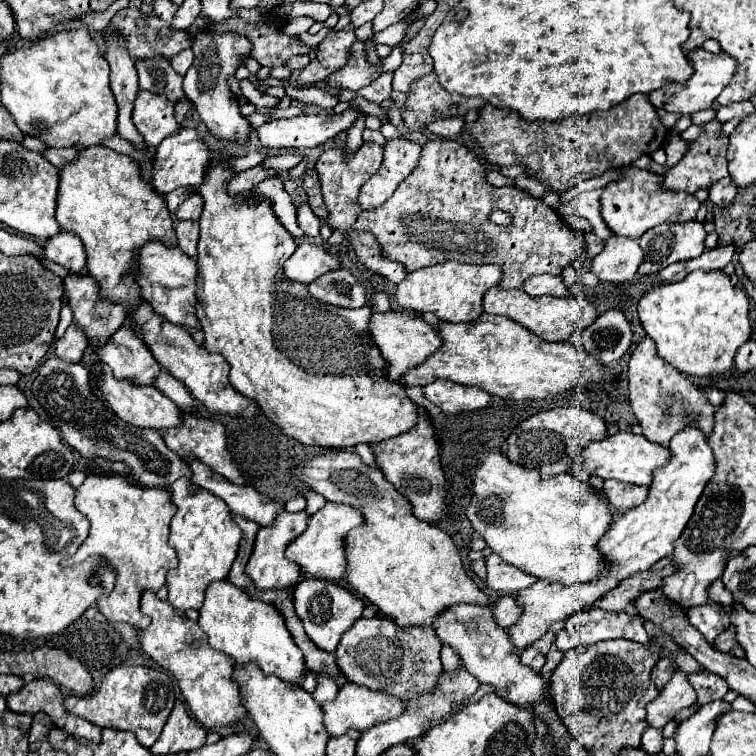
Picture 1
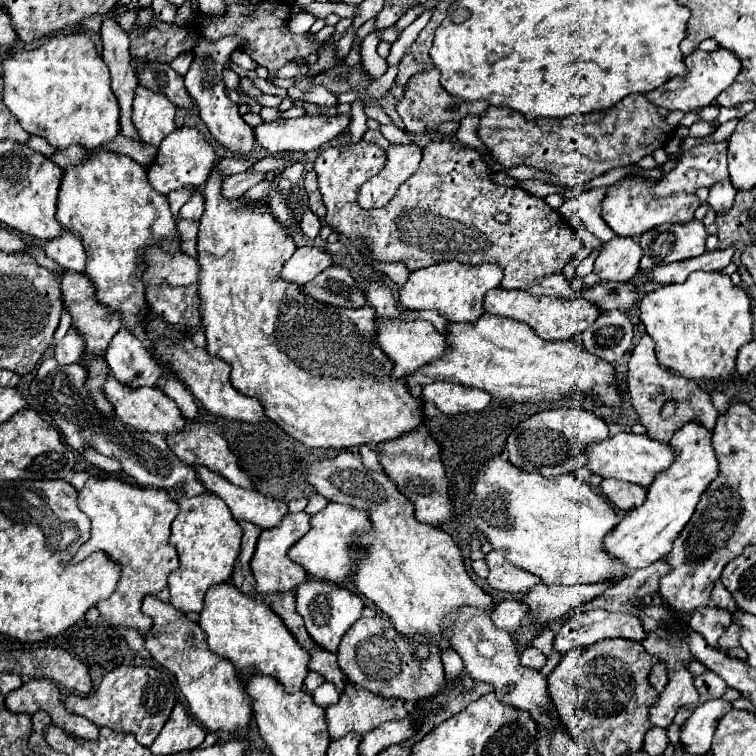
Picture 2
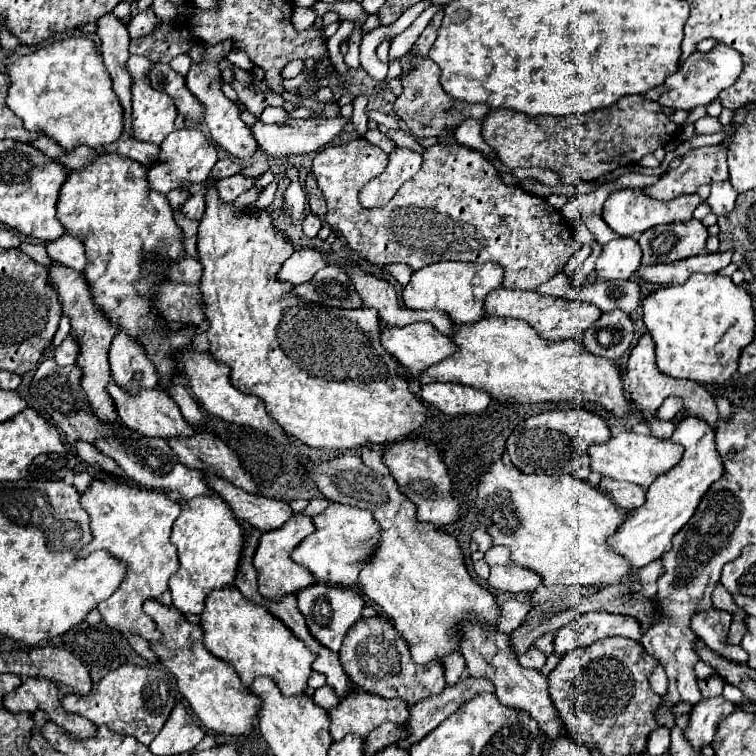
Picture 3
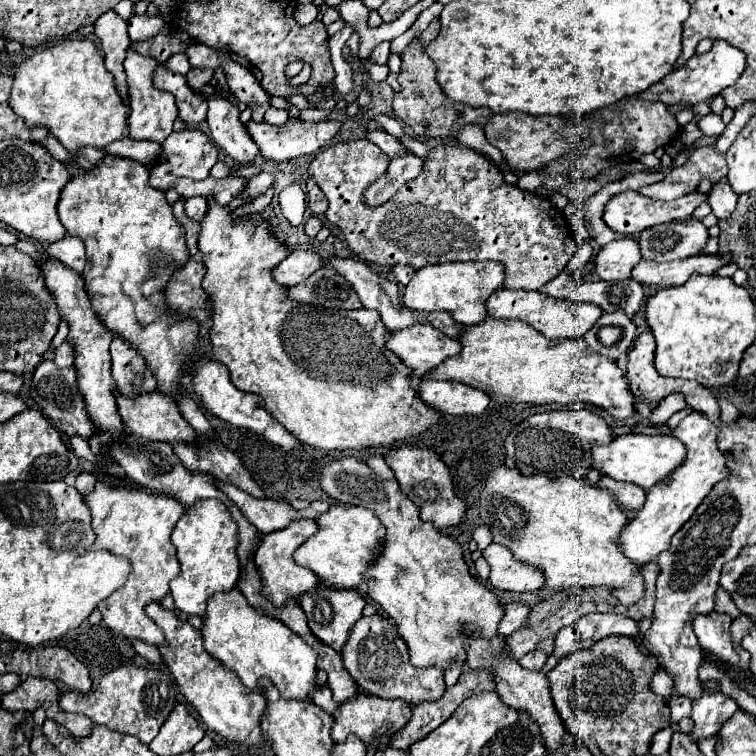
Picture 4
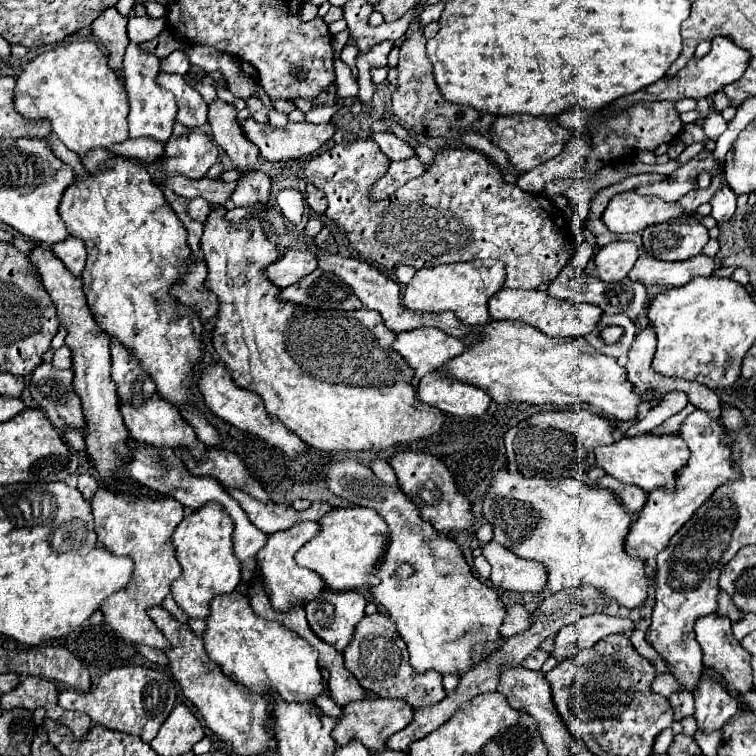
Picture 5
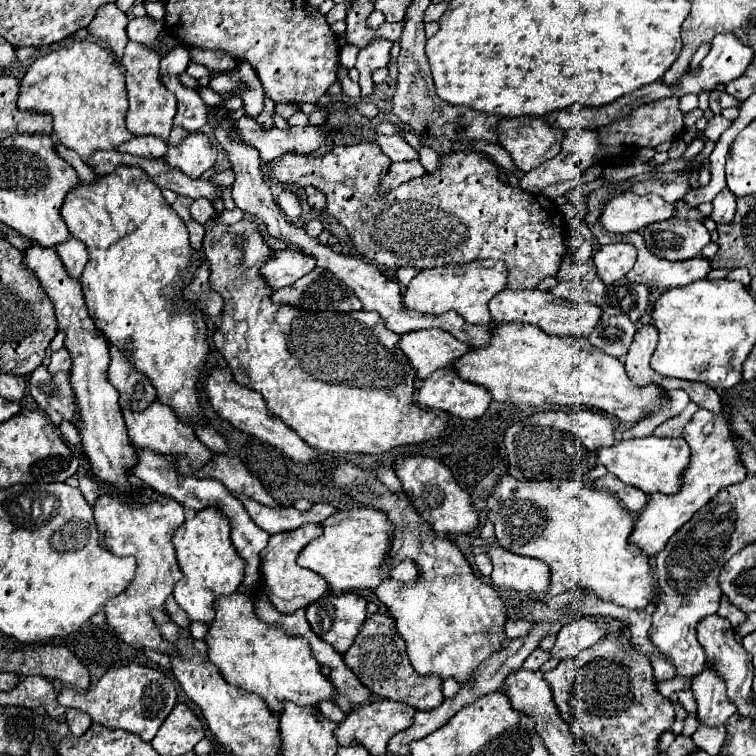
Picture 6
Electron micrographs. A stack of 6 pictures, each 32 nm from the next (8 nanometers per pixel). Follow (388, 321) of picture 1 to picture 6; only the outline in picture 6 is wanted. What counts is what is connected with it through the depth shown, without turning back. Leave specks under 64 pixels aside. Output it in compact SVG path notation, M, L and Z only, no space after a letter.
M438 328L418 330L402 334L398 344L402 352L406 352L410 364L416 368L420 380L426 380L432 372L452 366L458 358L470 352L470 346L450 336L450 332L442 332Z

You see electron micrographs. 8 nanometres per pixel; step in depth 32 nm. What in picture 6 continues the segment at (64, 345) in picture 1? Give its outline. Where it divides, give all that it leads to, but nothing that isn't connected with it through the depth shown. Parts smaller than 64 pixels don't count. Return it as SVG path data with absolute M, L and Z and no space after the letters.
M62 348L62 350L58 350L58 352L54 352L52 354L52 358L50 358L50 364L48 364L48 372L68 372L70 370L70 356L68 356L68 350L66 348Z

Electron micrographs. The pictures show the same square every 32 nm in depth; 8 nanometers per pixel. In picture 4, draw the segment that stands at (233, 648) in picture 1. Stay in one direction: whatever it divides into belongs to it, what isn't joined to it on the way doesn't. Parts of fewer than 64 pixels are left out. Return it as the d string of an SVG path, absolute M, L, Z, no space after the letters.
M238 588L224 594L218 592L208 600L202 638L206 652L236 672L240 682L254 692L262 690L260 678L268 678L286 700L306 700L322 688L316 684L318 654L282 622L254 610Z

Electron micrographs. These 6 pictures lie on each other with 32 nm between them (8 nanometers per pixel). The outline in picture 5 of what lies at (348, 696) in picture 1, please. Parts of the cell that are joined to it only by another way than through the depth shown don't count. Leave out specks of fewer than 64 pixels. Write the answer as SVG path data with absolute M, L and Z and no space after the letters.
M364 698L360 702L352 702L342 710L342 720L338 720L334 734L336 744L344 746L350 740L360 740L372 754L384 752L386 742L392 734L406 728L414 716L414 708L404 700L386 700L386 698Z

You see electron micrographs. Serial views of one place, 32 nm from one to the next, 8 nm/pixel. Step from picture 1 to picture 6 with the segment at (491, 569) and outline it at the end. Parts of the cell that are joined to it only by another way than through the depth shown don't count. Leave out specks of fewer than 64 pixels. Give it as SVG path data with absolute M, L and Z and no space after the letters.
M488 546L486 554L494 566L490 578L496 586L524 594L544 594L550 590L550 566L546 562L496 546Z

